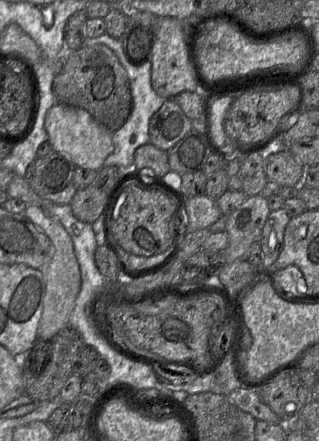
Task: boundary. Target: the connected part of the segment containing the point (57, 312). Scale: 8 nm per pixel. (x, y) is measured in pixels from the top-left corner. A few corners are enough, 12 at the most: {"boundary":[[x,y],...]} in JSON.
{"boundary":[[39,206],[25,216],[52,242],[37,339],[69,326],[81,287],[73,242]]}

